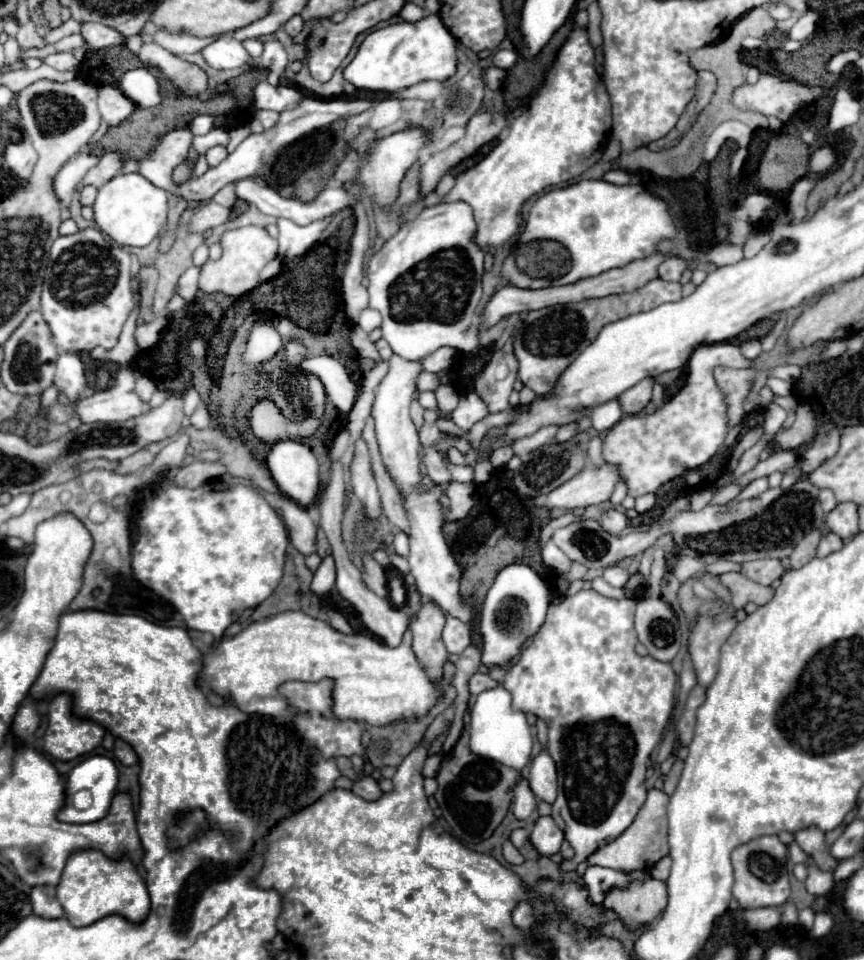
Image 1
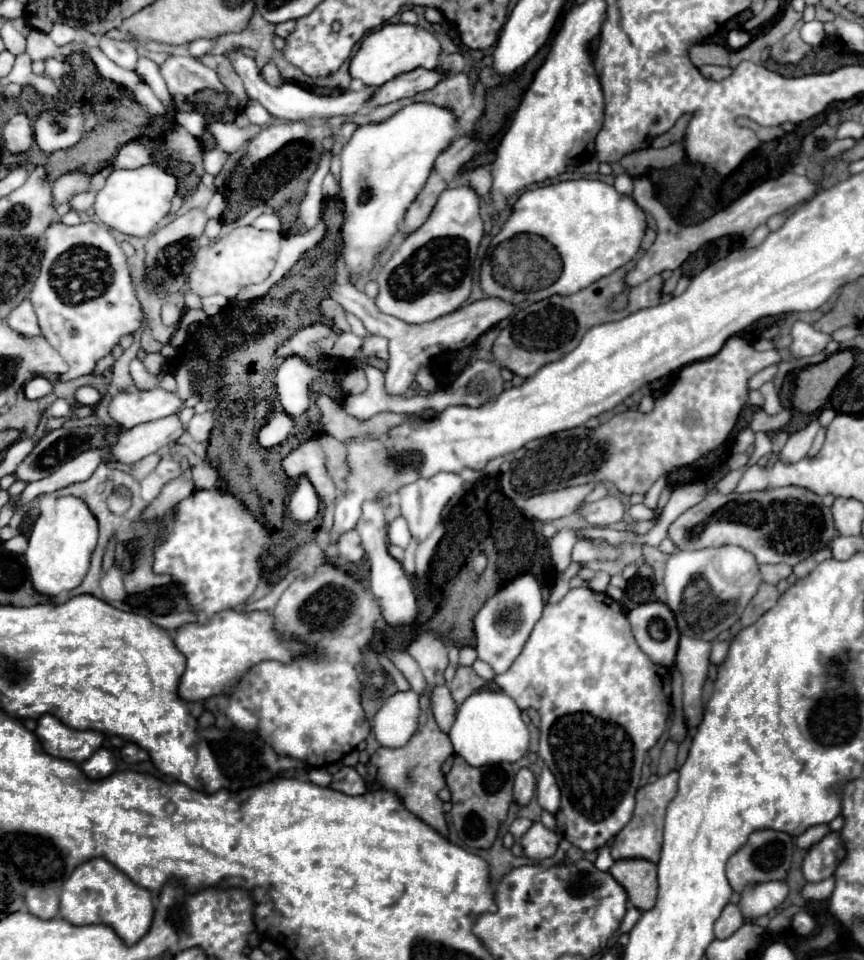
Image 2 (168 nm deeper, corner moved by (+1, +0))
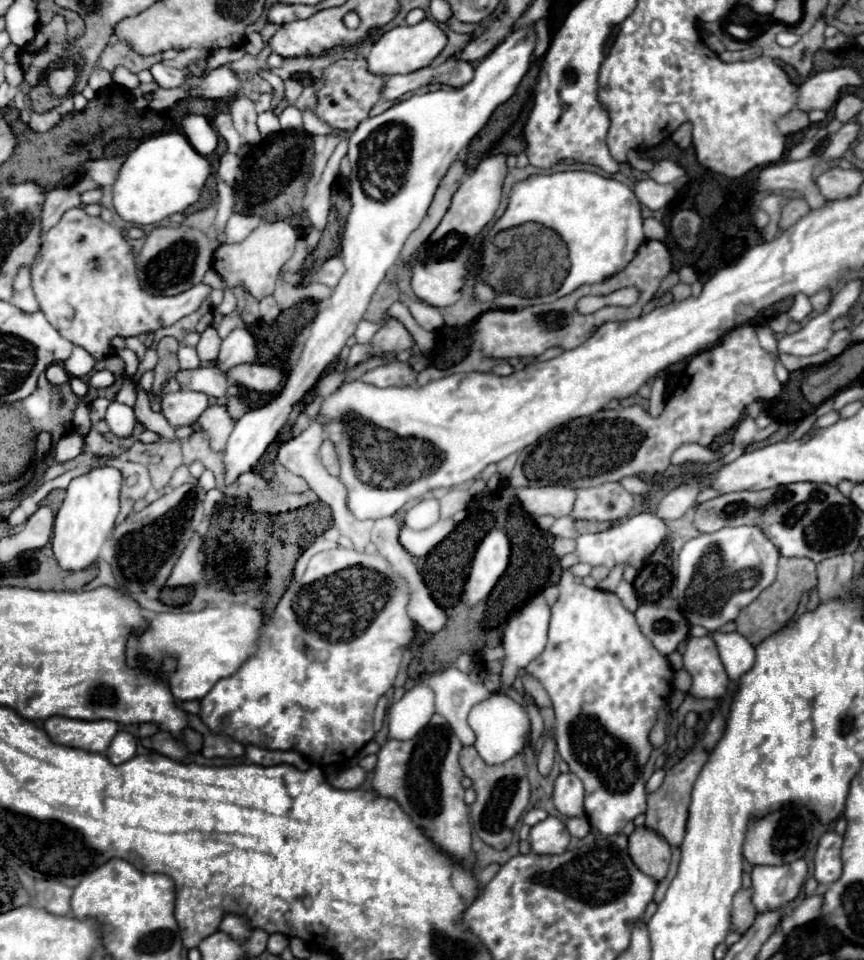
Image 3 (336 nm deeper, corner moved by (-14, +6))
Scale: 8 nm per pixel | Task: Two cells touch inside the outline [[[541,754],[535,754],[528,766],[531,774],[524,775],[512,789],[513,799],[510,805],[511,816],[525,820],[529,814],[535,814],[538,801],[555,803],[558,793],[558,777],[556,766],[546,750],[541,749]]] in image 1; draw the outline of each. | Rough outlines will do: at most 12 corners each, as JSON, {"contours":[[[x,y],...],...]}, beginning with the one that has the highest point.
{"contours":[[[546,750],[528,766],[529,785],[538,801],[555,803],[556,766]],[[527,775],[512,789],[511,816],[525,820],[535,814],[538,798]]]}

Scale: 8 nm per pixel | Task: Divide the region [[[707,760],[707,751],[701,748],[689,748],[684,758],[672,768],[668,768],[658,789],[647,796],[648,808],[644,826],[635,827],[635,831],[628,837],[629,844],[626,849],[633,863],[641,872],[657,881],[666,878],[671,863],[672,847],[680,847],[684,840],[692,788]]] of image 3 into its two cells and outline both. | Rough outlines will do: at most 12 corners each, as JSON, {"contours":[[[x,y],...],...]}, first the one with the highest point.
{"contours":[[[689,748],[655,792],[644,827],[682,844],[708,752]],[[635,827],[626,849],[657,881],[670,868],[672,846],[650,828]]]}

